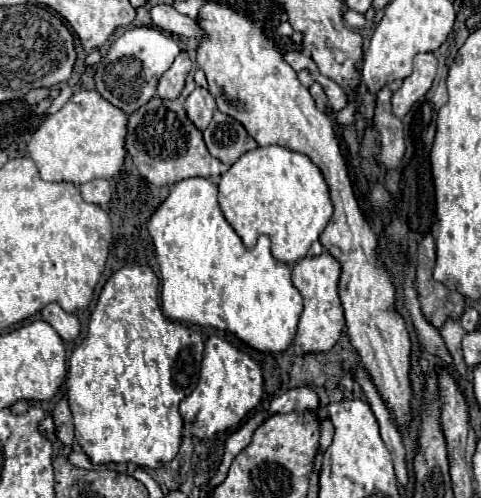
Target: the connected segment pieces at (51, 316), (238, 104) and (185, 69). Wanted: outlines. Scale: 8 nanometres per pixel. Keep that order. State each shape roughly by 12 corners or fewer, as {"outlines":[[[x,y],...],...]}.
{"outlines":[[[57,303],[41,309],[47,321],[65,341],[73,341],[79,319]],[[205,1],[197,65],[259,147],[305,153],[335,213],[347,335],[405,423],[411,341],[333,121],[251,17]],[[185,49],[159,79],[157,95],[177,99],[191,69]]]}

